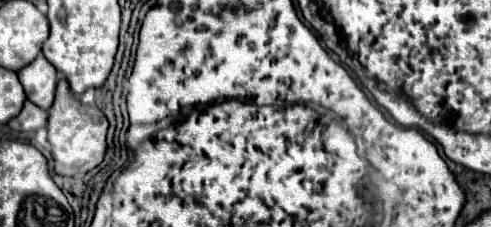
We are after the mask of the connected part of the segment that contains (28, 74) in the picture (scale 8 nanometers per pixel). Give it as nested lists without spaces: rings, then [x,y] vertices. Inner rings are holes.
[[[38,54],[36,60],[32,60],[18,72],[18,78],[24,86],[26,98],[36,106],[48,110],[54,100],[56,68],[42,54]]]

